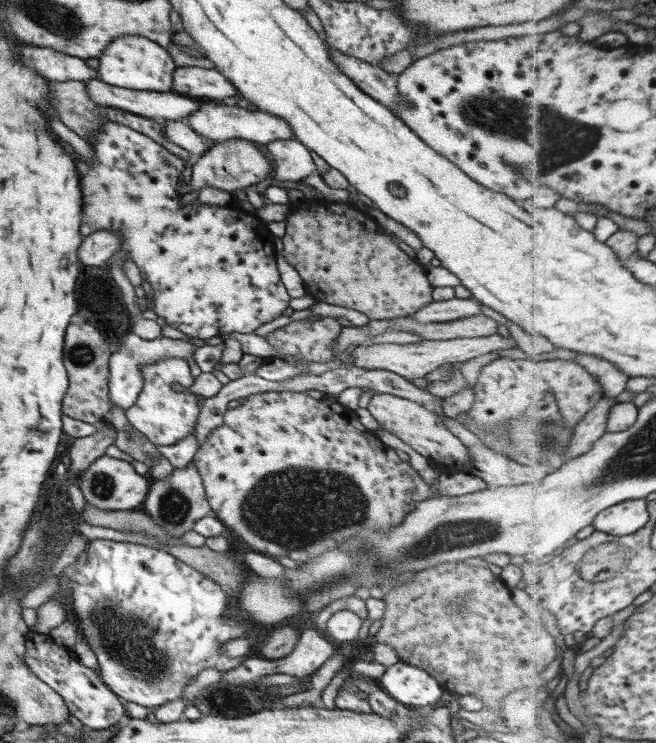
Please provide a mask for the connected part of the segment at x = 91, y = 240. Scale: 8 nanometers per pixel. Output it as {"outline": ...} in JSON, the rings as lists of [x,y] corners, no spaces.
{"outline":[[[112,229],[94,230],[83,237],[78,249],[78,258],[82,266],[100,267],[121,249],[123,238],[118,231]]]}

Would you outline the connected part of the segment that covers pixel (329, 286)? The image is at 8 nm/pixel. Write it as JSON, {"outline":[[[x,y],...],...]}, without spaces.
{"outline":[[[318,198],[305,199],[290,204],[290,214],[285,222],[285,236],[279,239],[277,249],[299,272],[307,294],[317,301],[358,310],[370,320],[406,317],[433,301],[434,287],[428,280],[427,267],[406,254],[388,233],[383,232],[377,220],[354,206]]]}

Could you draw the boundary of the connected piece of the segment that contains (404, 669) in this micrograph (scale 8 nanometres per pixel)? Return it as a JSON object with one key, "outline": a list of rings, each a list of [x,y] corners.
{"outline":[[[400,660],[396,664],[387,667],[375,686],[386,691],[392,698],[401,702],[404,707],[421,708],[424,710],[430,709],[433,704],[437,704],[444,690],[428,671],[406,664]]]}

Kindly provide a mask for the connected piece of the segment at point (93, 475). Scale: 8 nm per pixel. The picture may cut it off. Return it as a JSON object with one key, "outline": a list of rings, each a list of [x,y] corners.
{"outline":[[[104,455],[79,476],[77,486],[83,492],[85,500],[96,508],[102,510],[138,510],[142,507],[148,494],[150,481],[149,476],[138,474],[130,462]]]}

